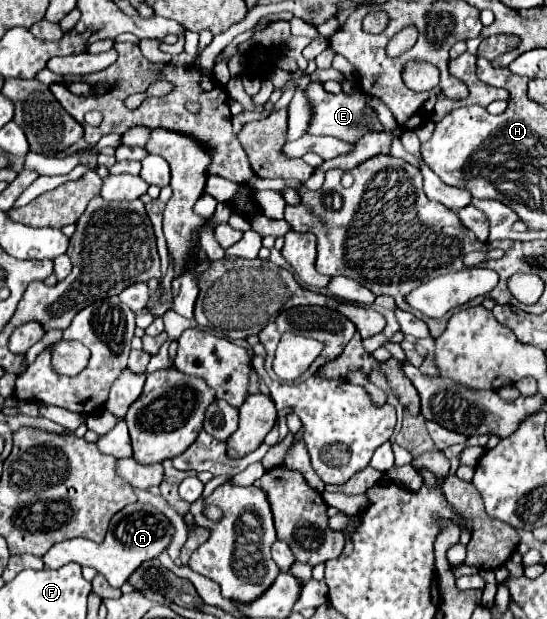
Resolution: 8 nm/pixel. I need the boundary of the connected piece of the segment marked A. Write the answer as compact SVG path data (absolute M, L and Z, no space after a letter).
M131 503L113 515L103 543L93 543L87 539L69 539L69 541L53 545L43 557L43 561L45 561L45 567L49 569L59 569L67 563L77 563L81 567L93 567L107 577L109 585L121 587L143 561L159 557L169 547L173 535L175 535L175 527L153 505Z

